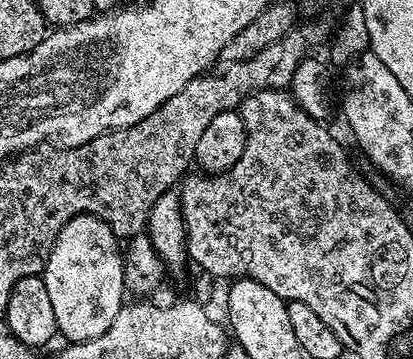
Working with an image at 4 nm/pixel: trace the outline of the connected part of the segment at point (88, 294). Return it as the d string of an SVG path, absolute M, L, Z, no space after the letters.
M96 215L74 217L62 229L62 233L58 233L54 249L50 249L50 257L44 266L42 278L46 289L50 292L57 332L61 336L65 335L68 343L94 341L94 337L102 337L102 333L110 329L114 317L118 317L120 308L126 303L123 267L121 240L116 238L108 224L102 222Z

